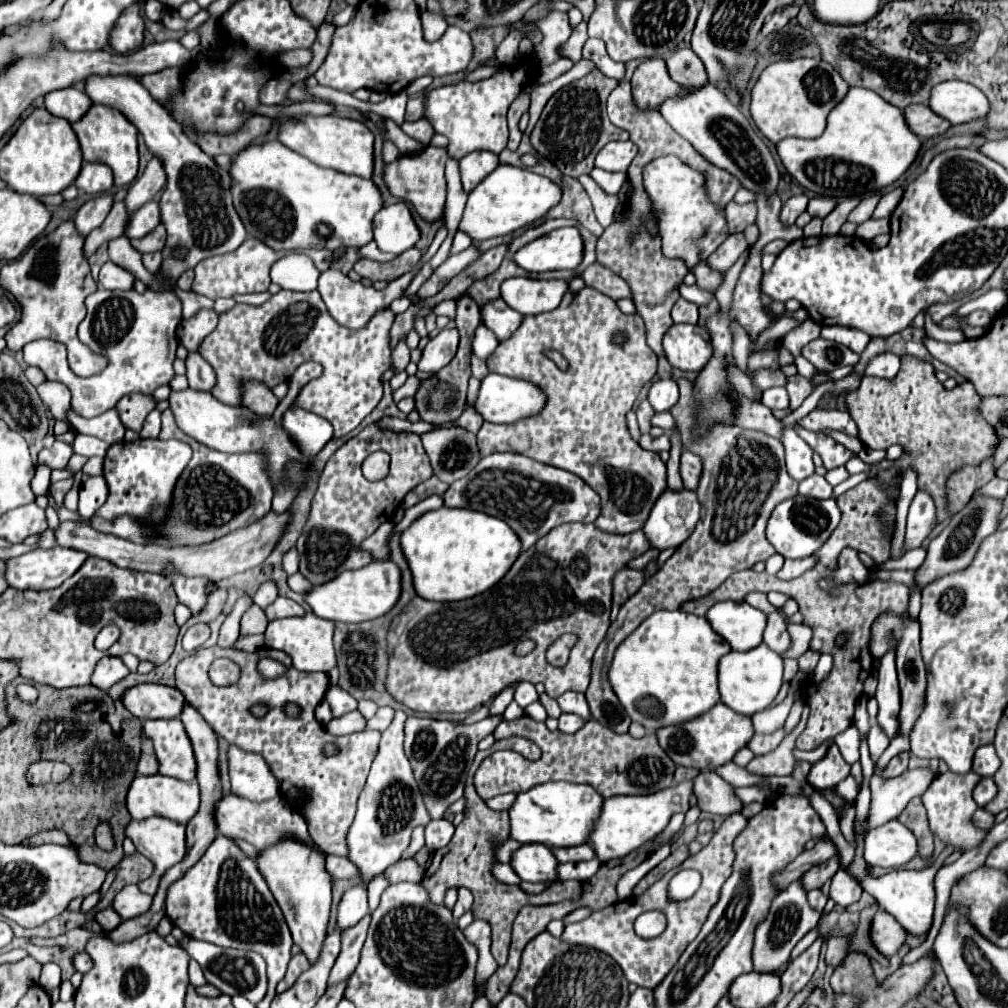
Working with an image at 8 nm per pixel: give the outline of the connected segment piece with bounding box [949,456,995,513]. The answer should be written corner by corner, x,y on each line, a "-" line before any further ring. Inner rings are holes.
988,457
983,460
981,467
967,467
967,469
961,469
957,473
953,473
953,477
949,479
949,501
951,501
951,513
957,513
963,509
963,505
969,503
969,495
989,483
993,477
995,477
995,471
993,471
993,459
994,457

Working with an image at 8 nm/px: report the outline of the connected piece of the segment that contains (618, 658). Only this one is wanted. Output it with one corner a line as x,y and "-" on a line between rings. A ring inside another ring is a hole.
657,611
617,647
613,665
609,669
609,681
631,721
641,723
651,733
661,727
691,721
721,701
717,687
717,667
719,659
727,653
731,653
731,647
719,633
709,629
709,621
705,617
683,611

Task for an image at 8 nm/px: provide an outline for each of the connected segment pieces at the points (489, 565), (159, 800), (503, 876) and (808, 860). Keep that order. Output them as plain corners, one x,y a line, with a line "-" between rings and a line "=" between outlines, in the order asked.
447,507
427,511
419,519
415,519
403,531
401,547
413,571
413,583
415,583
417,595
429,601
441,601
441,603
469,599
469,597
475,597
477,593
491,589
497,581
505,577
505,573
521,555
521,539
505,521
479,511
471,511
471,509
447,509
=
159,773
151,775
151,777
137,775
127,793
127,809
133,819
147,819
147,817
157,815
157,817
167,817
167,819
183,823
183,825
197,813
199,801
201,801
201,797
199,797
197,781
187,783
187,781
173,779
173,777
159,775
=
496,863
493,867
493,876
505,884
520,885
522,882
510,864
=
825,835
825,837
821,837
821,839
815,843
813,849
801,853
801,857
797,857
797,859
789,865
789,869
785,869
785,873
781,873
781,877
775,877
775,881
777,881
777,885
781,885
781,889
785,889
789,883
797,881
797,879
801,877
801,873
805,873
805,871
809,871
811,867
821,865
821,863
837,857
837,855
839,855
837,845
833,843
833,839
831,839
829,835

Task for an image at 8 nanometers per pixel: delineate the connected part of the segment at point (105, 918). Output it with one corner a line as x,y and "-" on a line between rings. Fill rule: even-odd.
109,907
109,909
103,909
103,911
99,911
97,913
97,917
95,917
99,923
101,923
101,927
105,929
105,933
109,933
109,931
113,931
119,923
121,923
121,917
117,915
117,911
113,909
113,907

